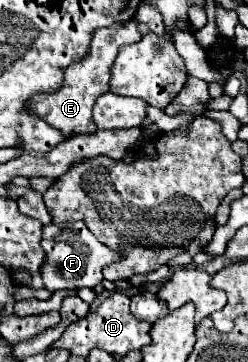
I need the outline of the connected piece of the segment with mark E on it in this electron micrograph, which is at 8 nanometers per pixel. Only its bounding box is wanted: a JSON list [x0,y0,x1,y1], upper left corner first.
[28,21,142,137]

